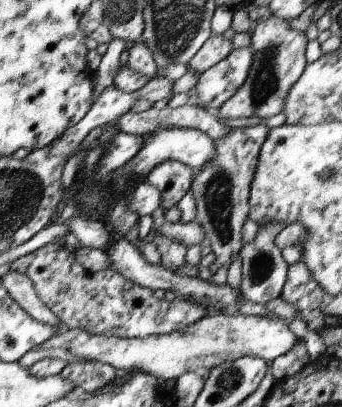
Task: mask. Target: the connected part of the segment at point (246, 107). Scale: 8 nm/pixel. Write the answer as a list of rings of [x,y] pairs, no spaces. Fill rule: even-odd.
[[[270,16],[258,20],[252,30],[250,46],[252,46],[252,64],[246,76],[244,86],[234,92],[228,102],[220,108],[220,118],[224,120],[238,120],[238,118],[272,118],[282,112],[284,96],[290,86],[300,78],[306,68],[304,48],[306,48],[304,32],[298,32],[288,26],[286,20]]]

